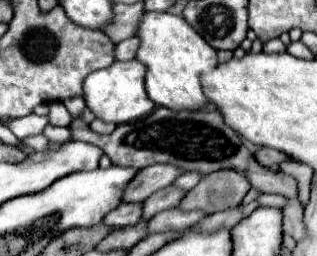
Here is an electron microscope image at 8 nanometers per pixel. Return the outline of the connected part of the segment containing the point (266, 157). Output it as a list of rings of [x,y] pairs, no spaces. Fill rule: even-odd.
[[[260,148],[260,152],[256,152],[256,160],[260,160],[260,164],[266,164],[270,168],[274,164],[282,164],[282,162],[292,160],[292,158],[280,150],[274,150],[274,148]]]

